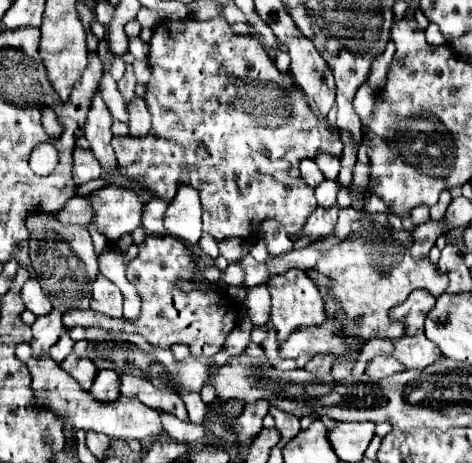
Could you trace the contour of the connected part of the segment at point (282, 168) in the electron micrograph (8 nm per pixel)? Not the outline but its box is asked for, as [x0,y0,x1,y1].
[113,17,343,241]

